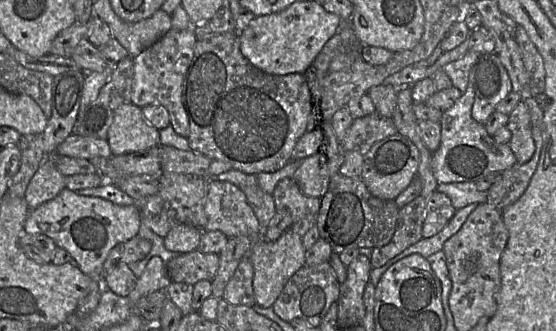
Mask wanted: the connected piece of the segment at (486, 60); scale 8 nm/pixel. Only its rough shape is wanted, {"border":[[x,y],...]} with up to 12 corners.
{"border":[[480,54],[468,84],[472,118],[484,124],[512,91],[496,54]]}

